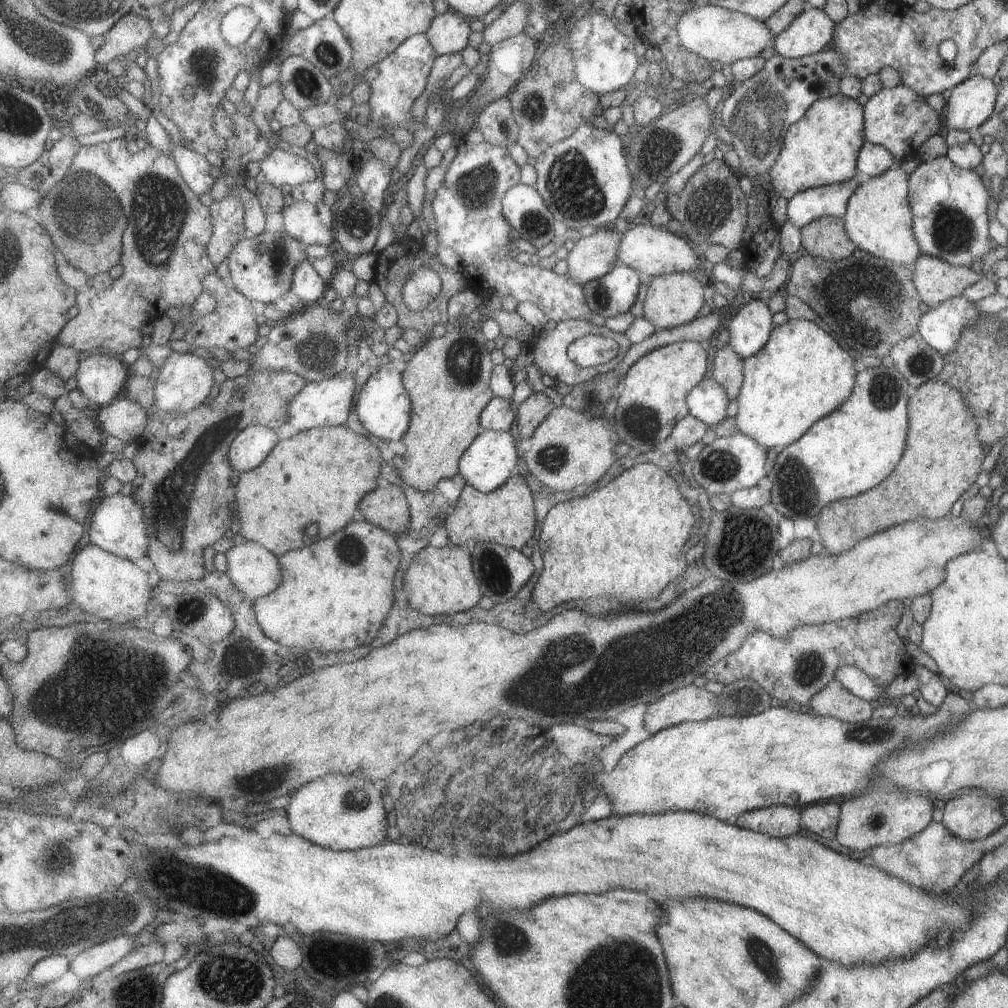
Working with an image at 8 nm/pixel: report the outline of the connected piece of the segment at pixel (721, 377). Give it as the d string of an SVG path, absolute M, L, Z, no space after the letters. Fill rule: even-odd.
M729 344L717 349L713 356L712 378L723 387L727 393L728 400L735 399L742 385L742 363L741 358Z

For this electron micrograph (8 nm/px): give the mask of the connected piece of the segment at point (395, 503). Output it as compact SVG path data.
M390 484L375 489L365 495L359 509L365 520L383 527L397 537L411 528L412 508L405 489L399 485Z

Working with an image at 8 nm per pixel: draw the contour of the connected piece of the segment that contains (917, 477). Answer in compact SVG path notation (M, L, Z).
M937 379L928 380L916 387L915 392L908 398L908 433L903 456L893 474L887 476L879 486L871 488L869 492L827 503L822 508L820 520L815 524L825 553L841 554L853 548L860 540L917 516L940 519L947 515L953 502L975 482L978 468L981 468L981 462L986 455L977 435L978 424L970 408L966 407L961 393Z

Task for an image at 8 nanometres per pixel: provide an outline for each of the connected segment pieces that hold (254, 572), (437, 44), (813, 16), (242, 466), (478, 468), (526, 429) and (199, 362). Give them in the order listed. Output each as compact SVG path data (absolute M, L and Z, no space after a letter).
M245 540L234 545L227 556L227 572L241 592L249 598L258 598L274 593L282 585L284 573L280 557L266 546Z
M448 10L433 19L431 28L426 32L437 54L461 53L469 46L471 20L457 11Z
M806 7L785 30L772 40L777 54L786 59L801 58L829 48L834 22L823 9Z
M265 425L245 427L230 447L230 461L238 474L260 467L279 443L277 432Z
M485 431L480 434L460 460L460 474L467 484L490 493L503 486L520 468L522 453L517 449L513 434L508 431Z
M532 393L527 397L516 410L520 437L532 439L539 425L555 407L555 402L547 394Z
M175 351L165 366L160 369L156 386L156 406L164 411L186 413L195 410L200 404L210 401L211 390L215 386L217 364L192 353Z

